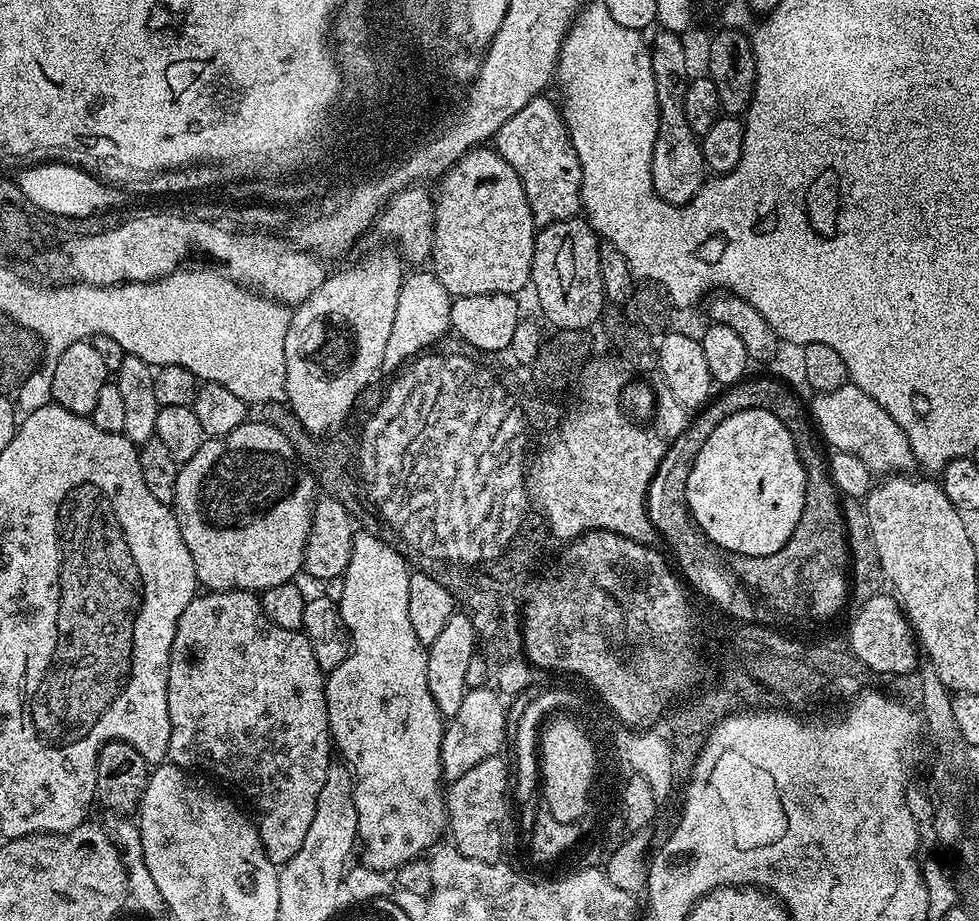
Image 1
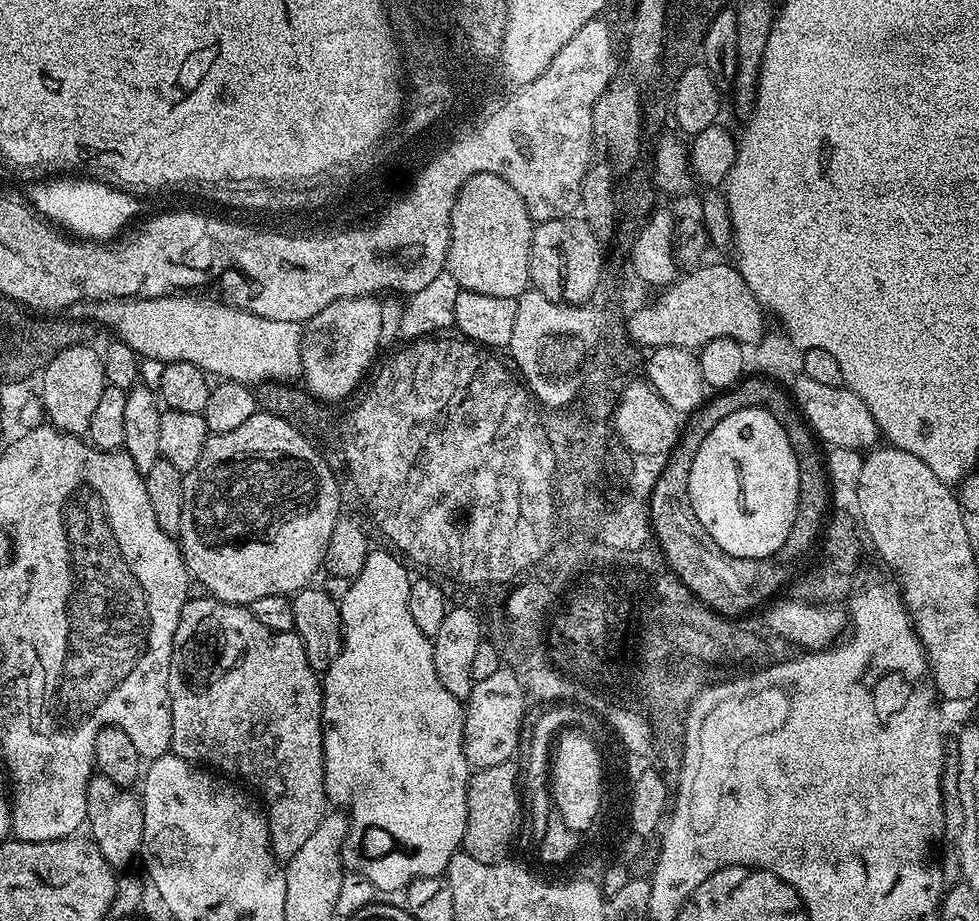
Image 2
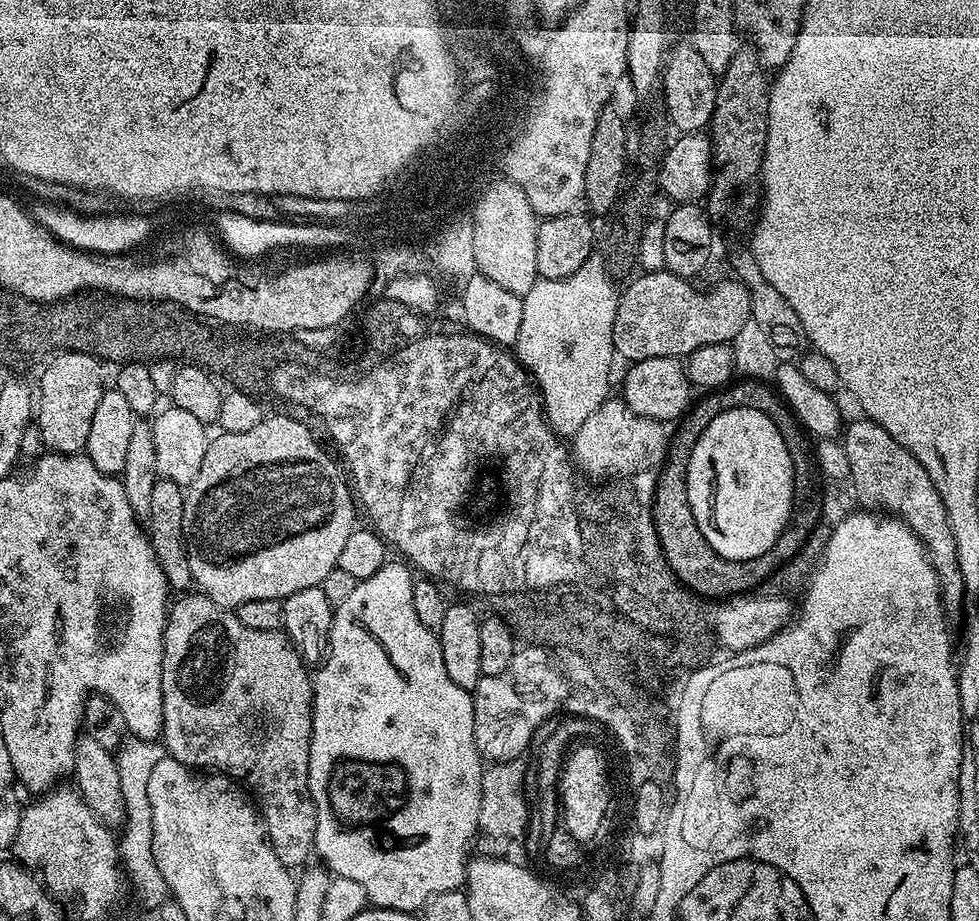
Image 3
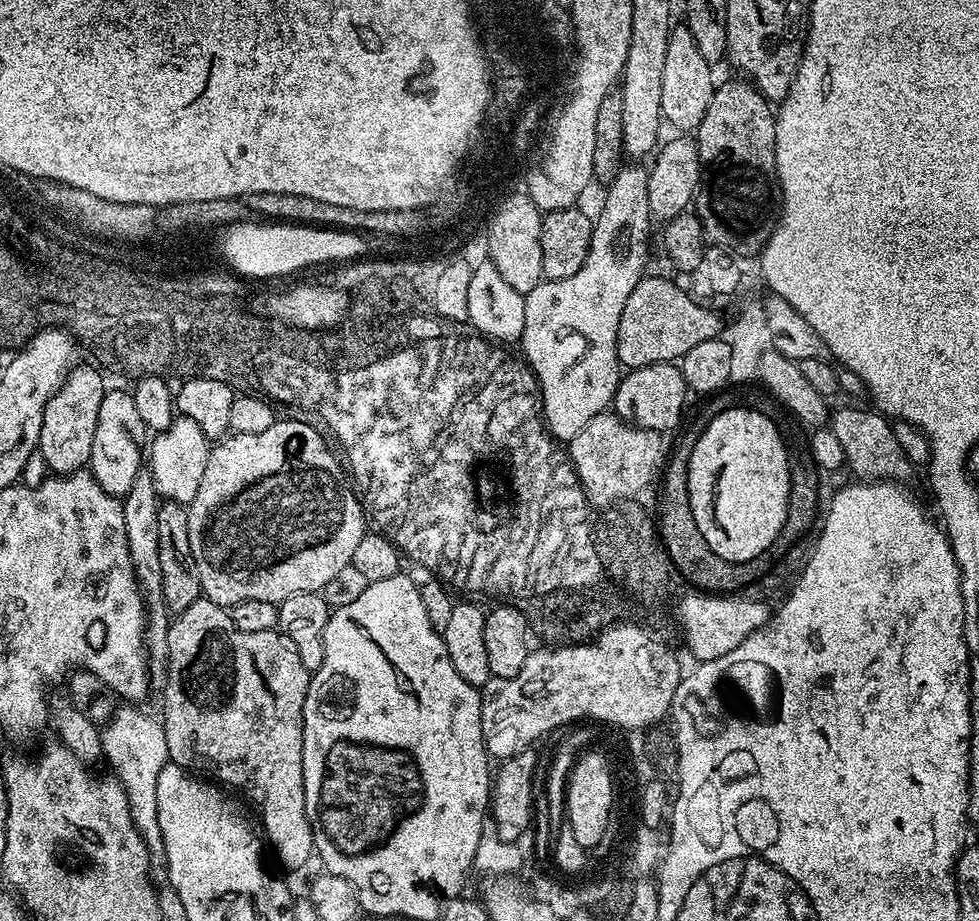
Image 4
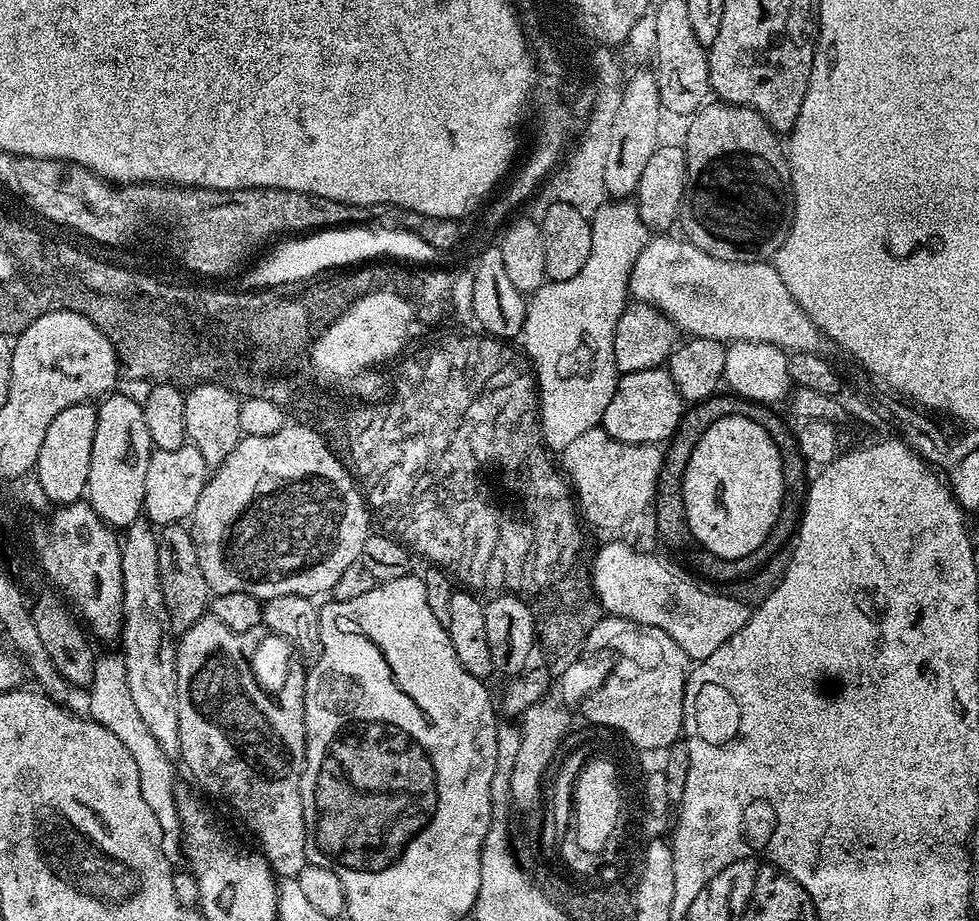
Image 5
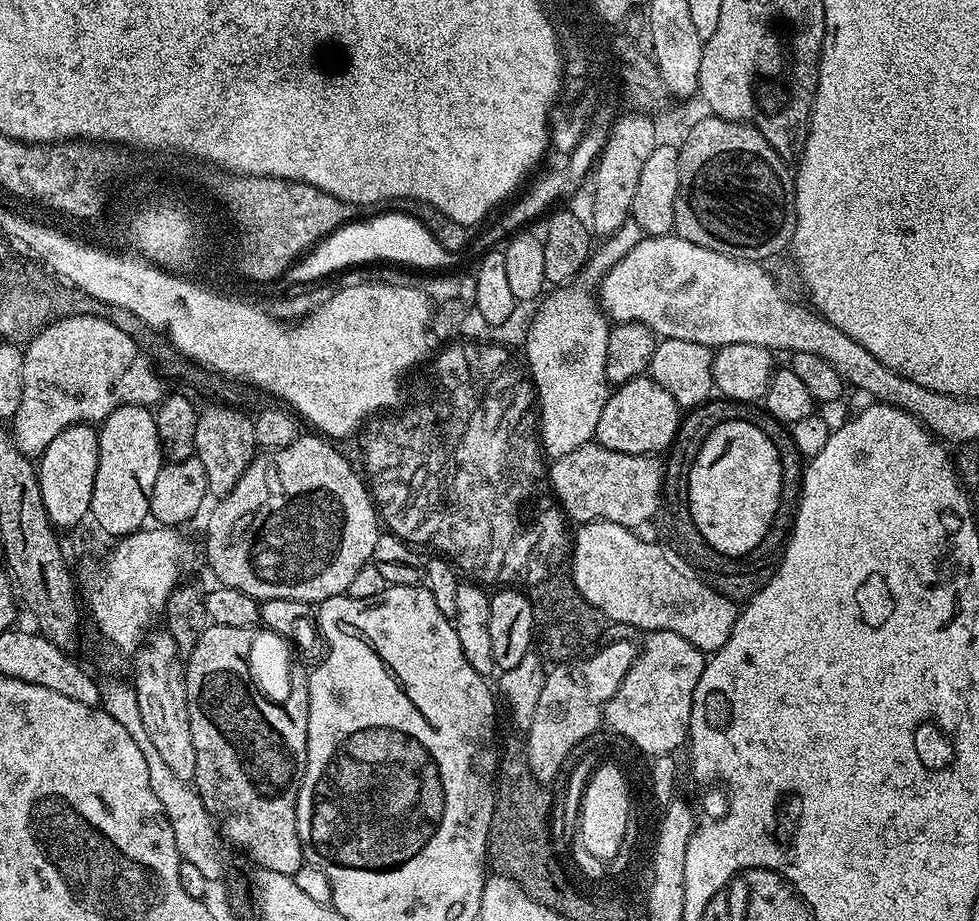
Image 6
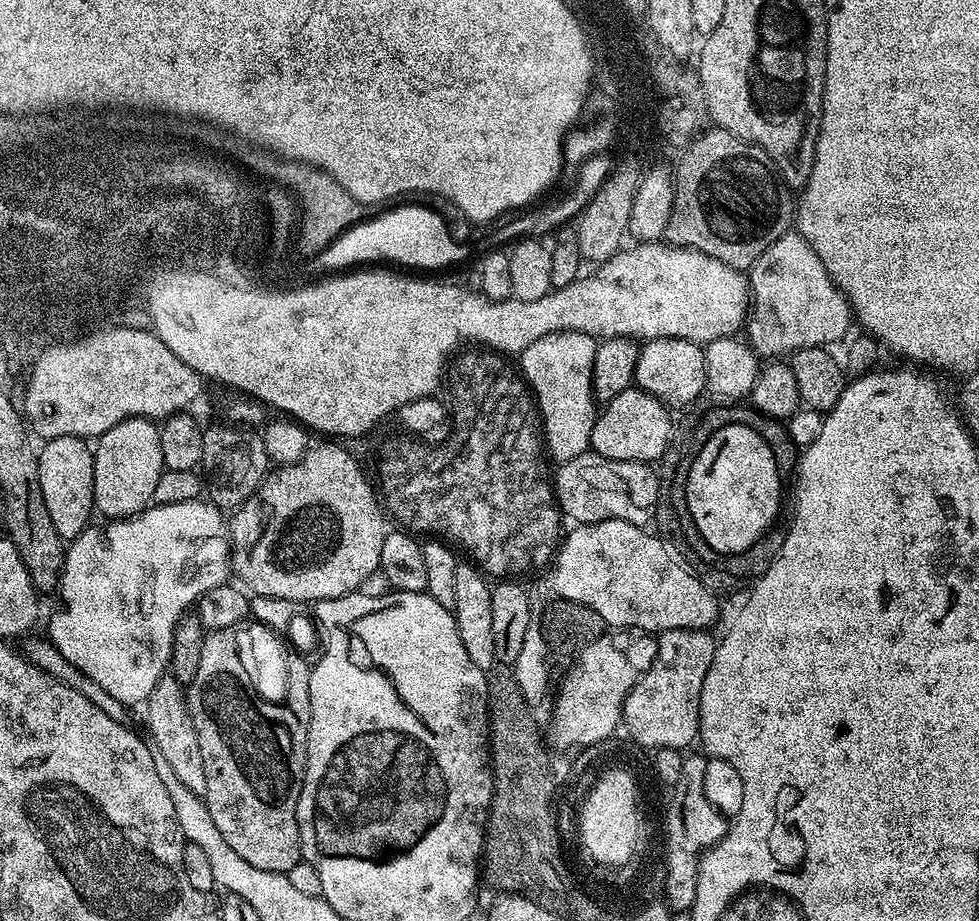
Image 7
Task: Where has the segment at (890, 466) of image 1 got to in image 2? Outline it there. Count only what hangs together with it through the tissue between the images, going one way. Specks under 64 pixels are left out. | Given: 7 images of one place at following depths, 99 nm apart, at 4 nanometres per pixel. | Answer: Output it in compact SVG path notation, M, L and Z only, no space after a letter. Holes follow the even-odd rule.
M802 374L795 377L794 384L796 384L794 399L797 408L803 412L809 428L825 445L857 450L871 450L877 447L882 433L874 422L874 414L866 410L866 402L862 402L858 394L843 386L822 386Z

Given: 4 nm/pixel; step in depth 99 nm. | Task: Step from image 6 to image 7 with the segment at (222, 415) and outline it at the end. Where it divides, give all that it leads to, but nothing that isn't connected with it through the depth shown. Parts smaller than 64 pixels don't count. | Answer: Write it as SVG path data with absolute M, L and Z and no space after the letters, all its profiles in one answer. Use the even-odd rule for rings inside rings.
M218 423L217 428L203 429L202 472L206 477L206 496L221 510L235 510L252 497L270 468L270 461L264 449L264 437L244 432L243 427Z

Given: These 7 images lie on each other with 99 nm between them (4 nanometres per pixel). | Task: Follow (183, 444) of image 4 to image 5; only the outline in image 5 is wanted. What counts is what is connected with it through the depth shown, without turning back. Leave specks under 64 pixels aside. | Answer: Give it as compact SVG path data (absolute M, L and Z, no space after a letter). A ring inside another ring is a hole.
M185 442L178 450L155 449L150 458L150 466L146 468L143 515L156 526L187 521L191 517L194 506L198 506L198 498L202 495L209 475L210 469L206 458L198 454L193 444Z

